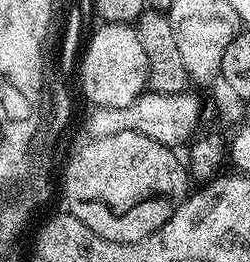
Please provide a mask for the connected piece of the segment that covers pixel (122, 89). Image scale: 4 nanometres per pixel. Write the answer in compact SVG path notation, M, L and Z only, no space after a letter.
M99 24L99 29L85 42L80 53L80 71L82 67L82 93L91 102L91 106L128 107L147 88L146 73L149 71L148 55L144 55L144 46L140 43L138 32L133 24Z

